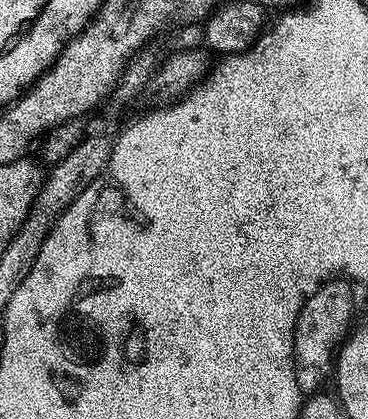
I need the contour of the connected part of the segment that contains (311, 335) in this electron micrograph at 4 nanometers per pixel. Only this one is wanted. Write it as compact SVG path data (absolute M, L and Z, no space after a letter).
M329 279L313 291L300 309L300 317L296 321L294 331L294 355L296 357L296 378L301 394L312 395L321 388L324 380L329 380L330 374L334 369L334 362L338 356L338 350L342 342L349 336L350 328L348 324L352 321L352 293L348 290L349 282L344 279Z

